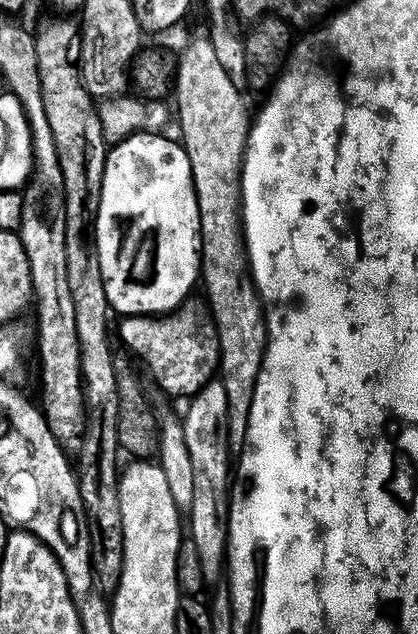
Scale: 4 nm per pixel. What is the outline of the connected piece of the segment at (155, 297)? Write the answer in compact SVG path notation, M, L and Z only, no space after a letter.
M163 134L131 136L107 153L93 239L110 311L120 312L123 318L155 316L174 309L188 299L187 291L194 286L195 280L197 284L201 276L203 231L193 170L182 143L175 141L174 144L165 137Z

